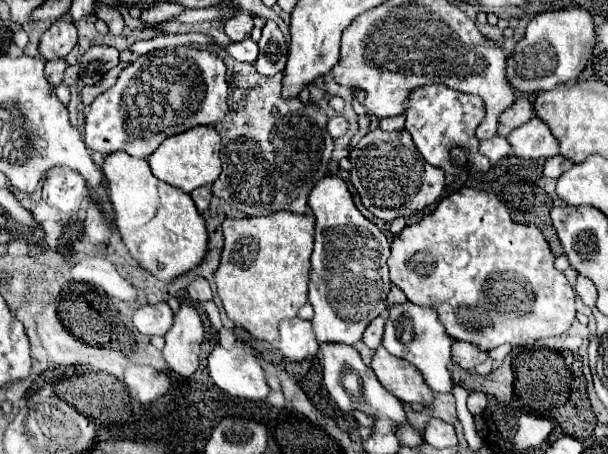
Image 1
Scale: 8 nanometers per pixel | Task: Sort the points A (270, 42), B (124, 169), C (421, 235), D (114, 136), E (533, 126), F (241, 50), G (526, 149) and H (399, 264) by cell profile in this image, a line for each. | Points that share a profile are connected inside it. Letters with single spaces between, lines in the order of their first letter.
A
B
C H
D
E G
F

